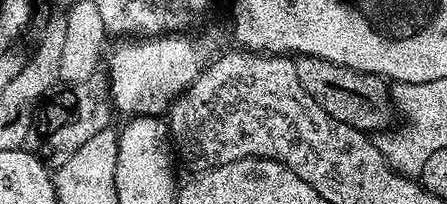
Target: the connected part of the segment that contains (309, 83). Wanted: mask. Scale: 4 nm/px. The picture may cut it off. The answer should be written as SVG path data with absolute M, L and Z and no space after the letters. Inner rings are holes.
M300 55L295 62L298 83L302 83L306 95L310 95L310 99L317 101L334 119L361 131L379 130L380 121L386 127L392 117L394 119L390 85L379 73L359 73L356 69L330 63L321 57ZM364 101L368 101L368 113L364 113Z

